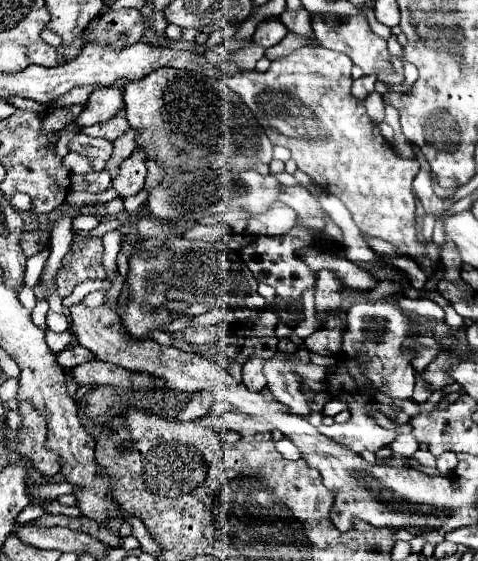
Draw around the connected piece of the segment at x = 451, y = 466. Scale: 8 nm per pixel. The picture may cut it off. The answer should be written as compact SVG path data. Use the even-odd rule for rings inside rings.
M443 452L439 458L441 458L441 466L437 466L437 470L441 474L451 474L455 470L455 466L457 466L457 454Z

